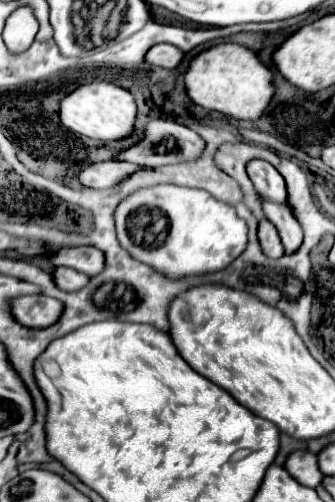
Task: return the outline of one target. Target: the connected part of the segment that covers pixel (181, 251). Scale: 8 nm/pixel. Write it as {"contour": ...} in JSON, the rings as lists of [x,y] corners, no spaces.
{"contour":[[[153,185],[143,187],[127,195],[115,209],[115,229],[119,245],[131,253],[131,257],[155,267],[167,277],[183,277],[207,271],[219,271],[237,259],[247,247],[247,225],[235,215],[235,209],[203,189],[189,189],[177,185]]]}

